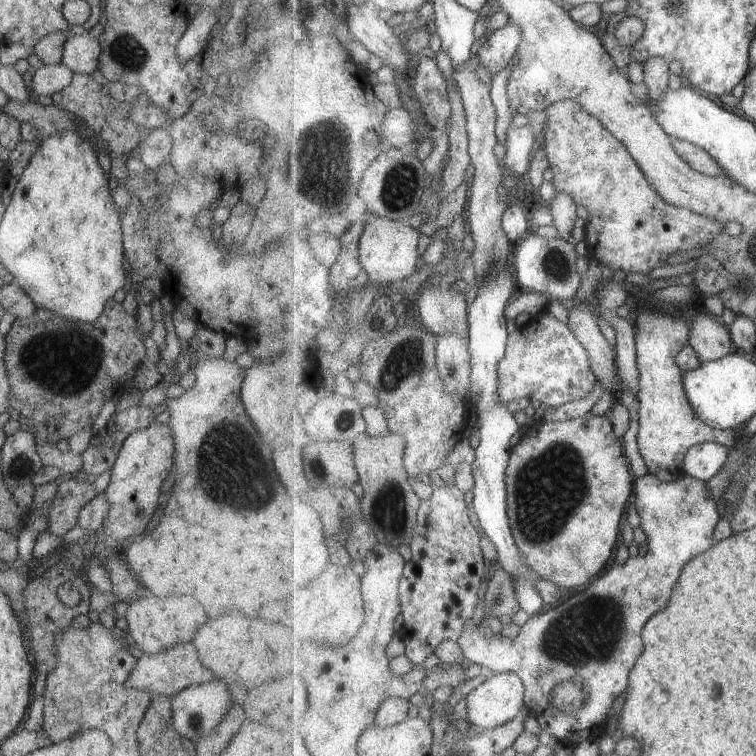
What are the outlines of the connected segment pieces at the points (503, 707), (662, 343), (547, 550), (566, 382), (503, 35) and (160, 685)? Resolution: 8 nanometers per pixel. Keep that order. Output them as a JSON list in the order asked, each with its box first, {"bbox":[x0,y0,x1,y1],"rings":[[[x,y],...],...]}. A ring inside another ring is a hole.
[{"bbox":[467,672,527,729],"rings":[[[516,672],[493,674],[467,700],[467,721],[482,729],[496,729],[522,712],[527,704],[526,684]]]},{"bbox":[632,308,740,482],"rings":[[[644,308],[635,309],[632,319],[637,328],[638,363],[642,390],[639,402],[639,450],[649,474],[660,482],[676,482],[687,476],[686,458],[694,446],[706,442],[724,444],[734,449],[740,442],[734,428],[716,429],[698,417],[684,384],[685,371],[678,366],[676,356],[690,343],[692,326],[688,318],[678,319]]]},{"bbox":[508,413,634,590],"rings":[[[587,413],[581,418],[570,419],[566,422],[547,422],[543,426],[534,428],[534,432],[525,432],[521,442],[512,450],[510,465],[508,466],[508,482],[509,492],[509,514],[514,535],[516,536],[518,545],[524,552],[527,564],[539,577],[554,582],[565,590],[569,588],[582,588],[588,582],[592,582],[594,576],[600,574],[606,564],[610,562],[610,558],[614,556],[614,550],[618,546],[620,540],[620,532],[622,532],[622,518],[624,512],[627,512],[626,506],[634,493],[634,476],[632,476],[632,468],[630,468],[630,460],[624,452],[624,440],[618,438],[617,428],[612,422],[610,413],[603,416]]]},{"bbox":[500,312,598,408],"rings":[[[549,312],[536,316],[530,324],[517,328],[509,337],[508,353],[500,362],[500,400],[509,404],[522,398],[540,401],[553,408],[561,408],[580,398],[586,398],[598,382],[586,346],[578,339],[569,322],[562,322]]]},{"bbox":[478,21,524,76],"rings":[[[510,21],[503,28],[493,32],[492,37],[483,46],[478,47],[478,57],[492,72],[492,76],[498,76],[510,66],[516,53],[519,53],[523,38],[524,28]]]},{"bbox":[124,642,216,697],"rings":[[[190,642],[174,645],[155,655],[149,655],[148,653],[142,655],[142,657],[137,660],[124,686],[127,689],[146,691],[151,696],[156,694],[171,697],[178,691],[184,690],[189,686],[206,684],[215,679],[216,676],[214,672],[201,663],[194,643]]]}]

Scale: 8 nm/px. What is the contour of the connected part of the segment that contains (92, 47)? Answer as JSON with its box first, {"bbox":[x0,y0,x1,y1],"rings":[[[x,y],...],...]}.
{"bbox":[62,33,102,75],"rings":[[[90,33],[70,35],[62,48],[62,63],[74,73],[91,75],[98,69],[102,48]]]}

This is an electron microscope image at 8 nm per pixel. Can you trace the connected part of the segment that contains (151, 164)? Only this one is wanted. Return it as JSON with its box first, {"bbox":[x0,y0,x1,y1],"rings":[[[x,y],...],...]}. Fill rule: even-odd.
{"bbox":[137,128,172,171],"rings":[[[152,128],[142,135],[137,148],[137,156],[144,162],[144,165],[156,171],[170,160],[172,138],[167,128]]]}

